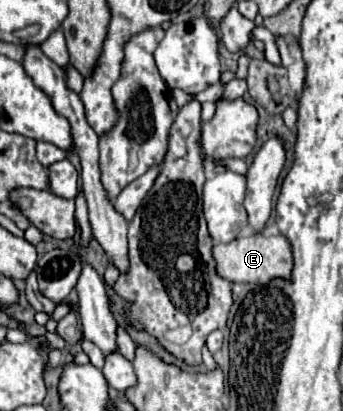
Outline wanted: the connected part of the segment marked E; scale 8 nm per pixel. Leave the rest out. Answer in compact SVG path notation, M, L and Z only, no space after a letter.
M262 232L250 234L250 236L240 236L228 244L216 244L212 248L214 260L218 274L230 282L252 282L258 286L266 286L274 278L290 280L292 274L292 248L286 236L276 234L276 236L266 236Z

